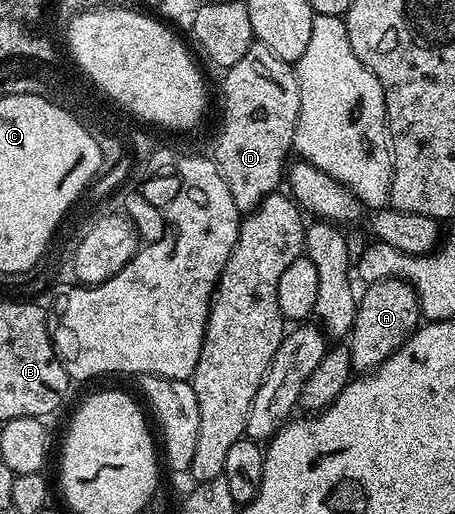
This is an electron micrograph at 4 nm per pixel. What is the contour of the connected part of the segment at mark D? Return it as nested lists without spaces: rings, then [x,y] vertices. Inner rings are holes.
[[[257,42],[238,65],[227,68],[223,75],[224,124],[216,139],[214,158],[234,205],[247,213],[268,195],[277,194],[276,186],[281,186],[285,178],[288,151],[290,155],[296,142],[300,90],[293,64],[274,57],[266,45]]]

